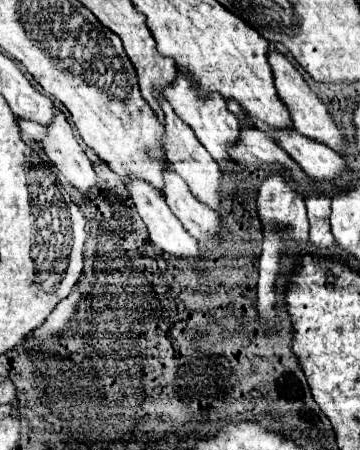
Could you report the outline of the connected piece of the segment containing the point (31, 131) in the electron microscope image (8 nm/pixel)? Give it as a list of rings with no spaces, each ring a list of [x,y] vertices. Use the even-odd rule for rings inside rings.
[[[19,120],[19,126],[21,126],[21,132],[23,132],[23,134],[25,134],[27,138],[35,140],[35,142],[41,142],[41,140],[45,138],[45,134],[47,134],[47,130],[45,130],[43,126],[35,124],[35,122],[27,122],[27,120]]]

